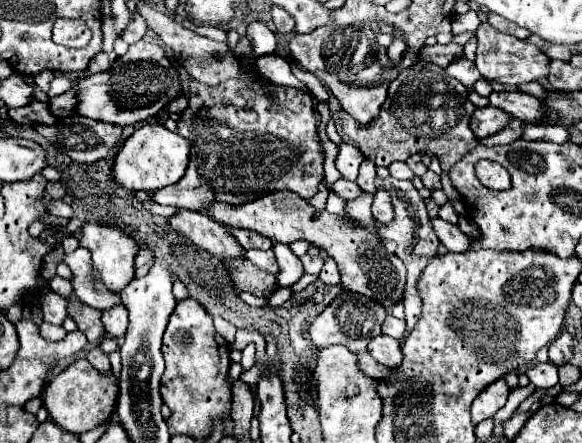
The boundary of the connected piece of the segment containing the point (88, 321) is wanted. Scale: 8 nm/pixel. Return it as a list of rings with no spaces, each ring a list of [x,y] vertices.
[[[68,296],[66,300],[68,300],[68,314],[74,316],[78,330],[88,338],[92,346],[98,346],[106,334],[102,320],[100,320],[100,312],[78,302],[74,296]]]

